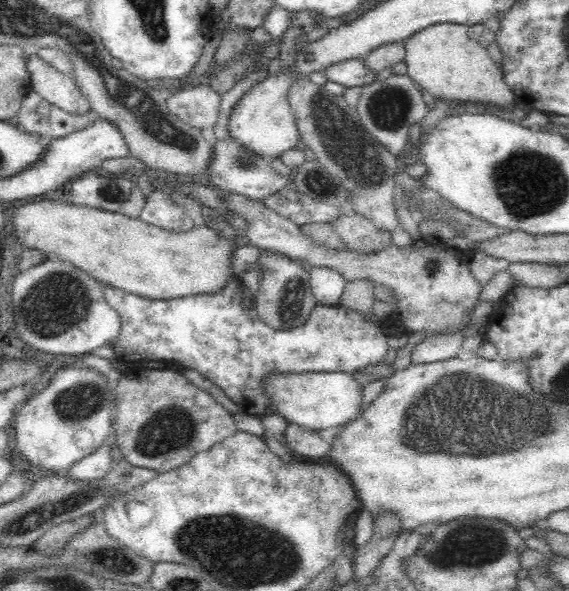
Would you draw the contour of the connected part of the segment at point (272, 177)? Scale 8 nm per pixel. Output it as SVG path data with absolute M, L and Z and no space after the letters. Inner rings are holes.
M224 140L214 144L214 154L207 168L207 174L211 186L217 186L230 194L241 194L246 198L257 200L262 200L288 185L288 180L272 169L268 158L249 152L237 142Z

